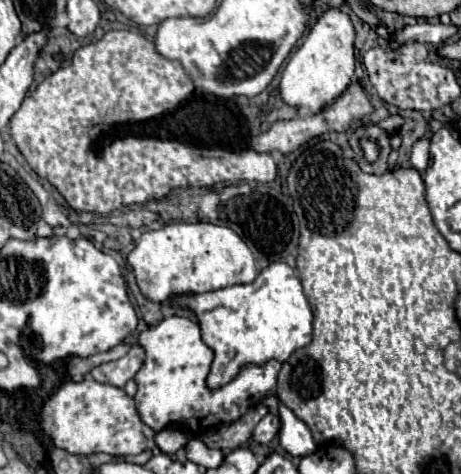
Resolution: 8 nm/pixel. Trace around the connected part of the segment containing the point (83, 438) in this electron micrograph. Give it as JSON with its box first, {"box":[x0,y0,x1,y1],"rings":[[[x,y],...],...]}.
{"box":[40,379,156,455],"rings":[[[94,379],[64,383],[46,401],[40,427],[58,449],[70,451],[70,455],[138,455],[156,447],[156,433],[146,423],[142,423],[134,399],[130,399],[124,389],[104,385]]]}

